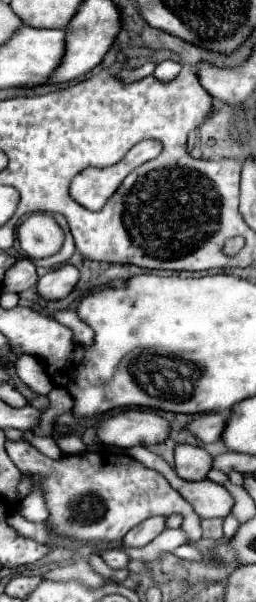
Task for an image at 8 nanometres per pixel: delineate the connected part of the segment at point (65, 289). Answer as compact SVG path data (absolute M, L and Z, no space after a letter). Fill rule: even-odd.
M63 265L39 279L37 295L43 301L59 301L73 291L77 281L79 281L79 271L73 265Z

